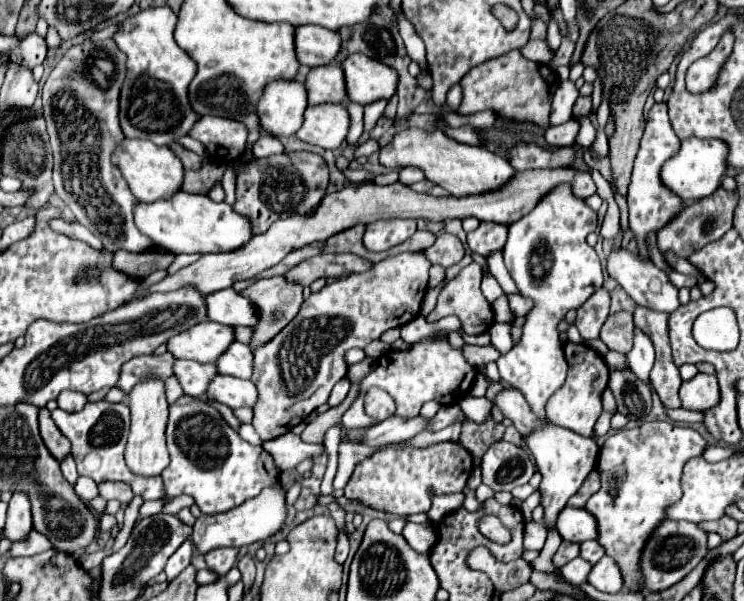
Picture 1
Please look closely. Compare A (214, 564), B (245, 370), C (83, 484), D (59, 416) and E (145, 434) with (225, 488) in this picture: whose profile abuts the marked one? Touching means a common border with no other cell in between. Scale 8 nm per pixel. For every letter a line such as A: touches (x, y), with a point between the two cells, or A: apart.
A: apart
B: apart
C: apart
D: touches (163, 486)
E: touches (165, 441)

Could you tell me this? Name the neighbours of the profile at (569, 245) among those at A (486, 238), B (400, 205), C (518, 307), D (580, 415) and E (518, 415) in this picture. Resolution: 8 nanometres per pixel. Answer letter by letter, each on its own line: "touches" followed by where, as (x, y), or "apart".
A: touches (506, 238)
B: touches (545, 194)
C: touches (528, 299)
D: touches (559, 387)
E: touches (527, 402)

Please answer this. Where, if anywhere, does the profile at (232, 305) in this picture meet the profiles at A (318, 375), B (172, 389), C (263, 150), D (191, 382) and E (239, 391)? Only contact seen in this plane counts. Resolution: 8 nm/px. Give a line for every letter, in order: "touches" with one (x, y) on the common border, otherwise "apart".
A: apart
B: apart
C: apart
D: apart
E: apart

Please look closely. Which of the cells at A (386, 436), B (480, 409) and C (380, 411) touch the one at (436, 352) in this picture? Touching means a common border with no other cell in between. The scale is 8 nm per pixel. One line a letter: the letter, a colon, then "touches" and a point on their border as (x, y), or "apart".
A: touches (404, 418)
B: touches (463, 396)
C: touches (385, 392)

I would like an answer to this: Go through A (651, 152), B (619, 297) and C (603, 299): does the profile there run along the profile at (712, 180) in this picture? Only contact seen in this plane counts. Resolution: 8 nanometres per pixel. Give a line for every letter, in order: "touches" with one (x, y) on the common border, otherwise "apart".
A: touches (662, 180)
B: apart
C: apart

